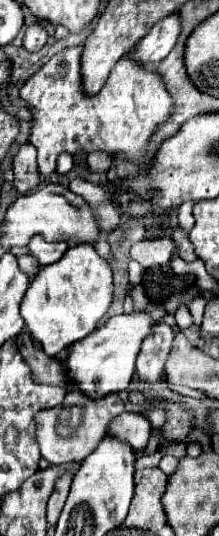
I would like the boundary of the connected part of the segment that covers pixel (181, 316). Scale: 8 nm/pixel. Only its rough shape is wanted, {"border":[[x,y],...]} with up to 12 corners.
{"border":[[186,306],[174,314],[180,330],[192,326],[192,316]]}

